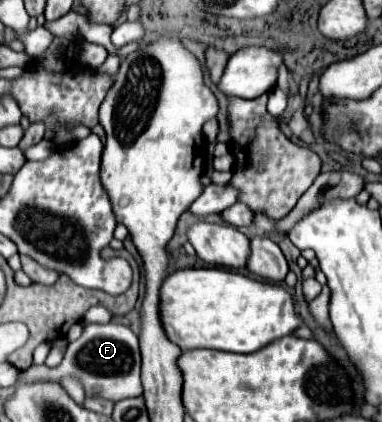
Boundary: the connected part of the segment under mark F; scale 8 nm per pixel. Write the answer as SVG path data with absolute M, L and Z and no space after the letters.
M89 323L83 329L83 335L69 343L65 351L65 359L53 371L43 365L43 379L59 381L63 375L75 375L83 385L87 395L121 401L127 397L139 397L143 393L141 387L141 355L137 335L121 323Z

